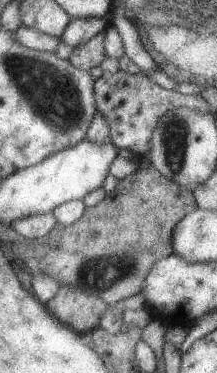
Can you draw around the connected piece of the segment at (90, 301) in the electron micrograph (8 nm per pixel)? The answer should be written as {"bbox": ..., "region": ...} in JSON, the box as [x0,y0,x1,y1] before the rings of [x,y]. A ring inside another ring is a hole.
{"bbox":[46,286,108,334],"region":[[[62,286],[46,307],[58,320],[79,334],[100,327],[101,318],[108,308],[100,297]]]}

